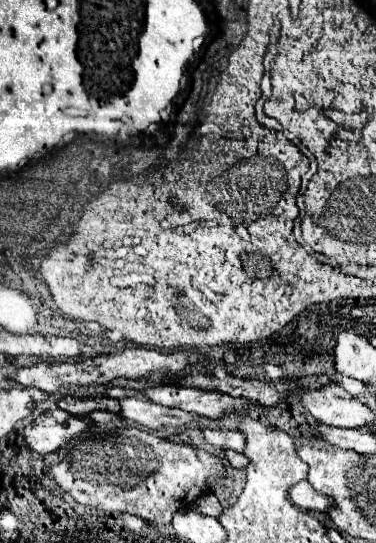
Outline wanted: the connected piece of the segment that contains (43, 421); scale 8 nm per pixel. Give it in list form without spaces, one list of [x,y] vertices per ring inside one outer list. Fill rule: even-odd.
[[[56,407],[42,413],[34,423],[26,425],[24,429],[26,445],[32,451],[38,451],[40,455],[54,453],[66,443],[70,443],[70,439],[76,439],[84,431],[88,431],[90,425],[94,423]]]

